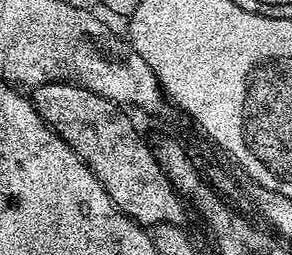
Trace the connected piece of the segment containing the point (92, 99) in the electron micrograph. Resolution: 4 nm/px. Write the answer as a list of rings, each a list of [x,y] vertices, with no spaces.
[[[43,83],[29,95],[37,113],[71,146],[81,161],[109,193],[111,203],[142,227],[153,229],[159,223],[186,224],[189,207],[182,195],[165,177],[151,152],[151,143],[143,140],[128,112],[77,83]]]

